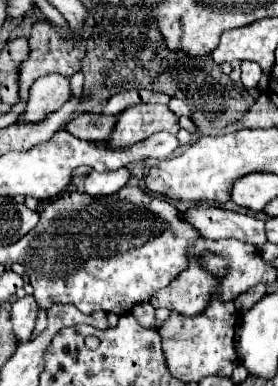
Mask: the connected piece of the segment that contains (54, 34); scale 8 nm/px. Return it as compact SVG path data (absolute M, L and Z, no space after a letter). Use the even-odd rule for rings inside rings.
M46 20L36 22L32 26L28 46L30 46L30 54L20 64L20 70L18 70L18 92L20 92L20 100L24 100L24 102L28 100L28 90L36 78L46 76L50 72L60 72L60 74L70 78L72 74L82 70L82 60L86 56L86 48L82 44L78 44L78 40L74 36L62 34L54 24L50 24Z

